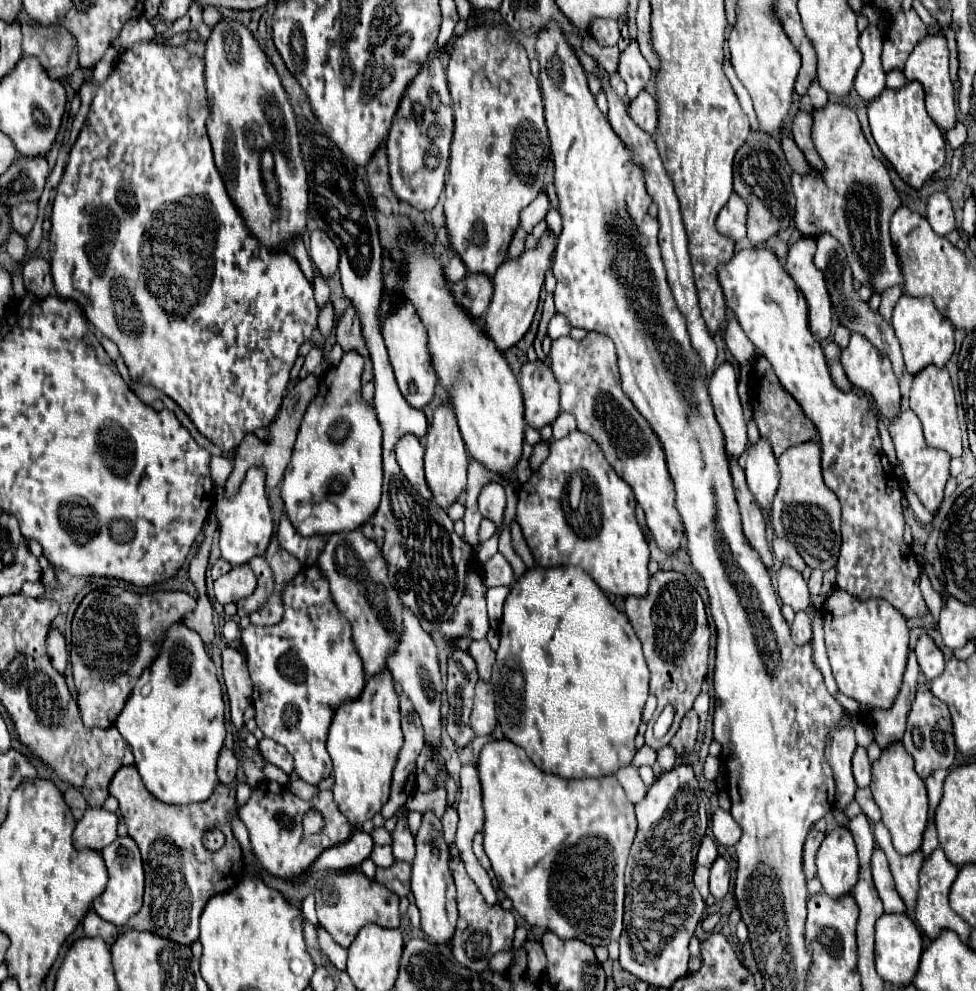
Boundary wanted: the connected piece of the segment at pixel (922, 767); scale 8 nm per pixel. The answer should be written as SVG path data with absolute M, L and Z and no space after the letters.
M919 685L917 697L913 701L909 719L907 719L907 731L903 735L903 747L915 761L917 775L925 781L933 771L937 769L949 769L955 759L955 739L953 739L953 725L949 719L949 709L943 701L939 701L935 695L931 695L927 685Z

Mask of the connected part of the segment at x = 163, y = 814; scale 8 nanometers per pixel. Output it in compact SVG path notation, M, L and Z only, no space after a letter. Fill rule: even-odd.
M133 765L129 767L121 767L109 785L109 795L113 795L119 801L119 811L121 817L127 825L127 833L129 837L137 843L141 857L143 857L143 869L145 869L145 899L143 899L143 907L137 915L133 915L123 927L121 933L135 929L135 931L149 931L155 933L159 937L171 939L179 945L191 945L199 939L199 917L203 907L207 905L207 901L217 895L217 893L225 893L229 889L233 889L241 879L243 879L243 853L241 853L241 845L239 841L233 837L231 833L231 825L229 825L229 813L235 807L235 789L219 783L213 791L213 795L207 801L201 803L191 803L191 805L169 805L169 803L161 803L157 801L143 785L137 769ZM209 827L219 827L225 835L225 845L211 853L203 847L203 835Z

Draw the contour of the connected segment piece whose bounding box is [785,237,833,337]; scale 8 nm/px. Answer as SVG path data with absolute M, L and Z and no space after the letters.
M801 237L789 247L785 269L805 295L811 333L819 337L829 337L833 317L831 301L823 281L823 273L819 273L813 265L813 255L815 255L815 239Z

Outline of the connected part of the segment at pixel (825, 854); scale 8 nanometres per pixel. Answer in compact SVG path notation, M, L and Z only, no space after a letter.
M837 827L827 833L817 853L817 867L817 877L829 897L839 899L851 893L859 875L859 859L855 841L845 827Z

